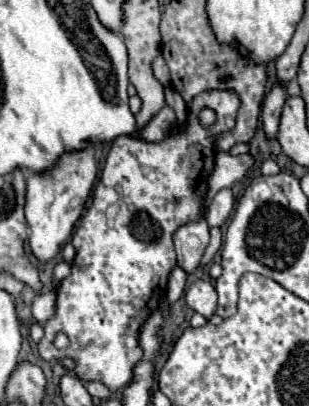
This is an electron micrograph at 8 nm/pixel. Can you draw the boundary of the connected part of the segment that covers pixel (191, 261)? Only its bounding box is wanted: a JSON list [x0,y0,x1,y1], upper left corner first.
[175,218,209,274]

